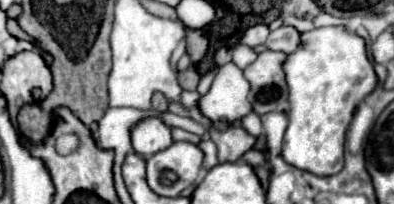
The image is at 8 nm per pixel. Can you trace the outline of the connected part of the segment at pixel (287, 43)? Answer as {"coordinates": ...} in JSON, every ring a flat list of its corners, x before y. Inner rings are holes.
{"coordinates":[[283,25,281,29,271,31,271,35,267,37,267,47,273,51,283,51,283,53,291,53,299,47,301,43,301,33,295,27]]}

